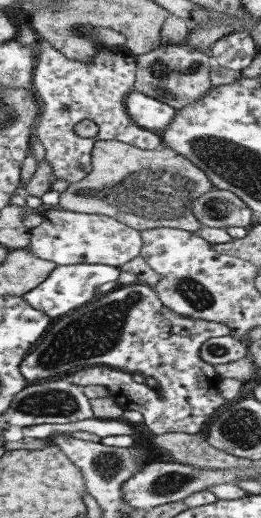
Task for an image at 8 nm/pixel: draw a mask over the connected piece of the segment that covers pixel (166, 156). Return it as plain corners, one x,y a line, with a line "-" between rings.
100,140
93,145
91,163
90,174
60,195
62,210
104,215
140,232
169,227
196,233
202,227
192,212
193,203
215,188
204,171
173,149
143,150
118,140

